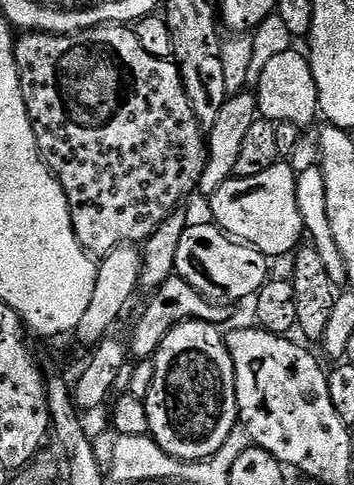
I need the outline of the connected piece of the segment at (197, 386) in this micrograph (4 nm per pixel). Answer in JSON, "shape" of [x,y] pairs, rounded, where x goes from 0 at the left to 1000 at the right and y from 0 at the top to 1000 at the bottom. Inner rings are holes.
{"shape":[[[511,662],[497,676],[475,682],[475,691],[452,707],[446,726],[435,730],[435,779],[429,798],[410,819],[412,845],[418,847],[418,872],[424,874],[421,899],[480,940],[500,942],[514,951],[576,951],[610,938],[633,918],[633,909],[653,897],[655,885],[675,874],[672,864],[672,825],[667,823],[667,790],[661,788],[661,751],[650,738],[650,726],[638,722],[638,705],[630,689],[616,689],[619,672],[588,662]]]}

